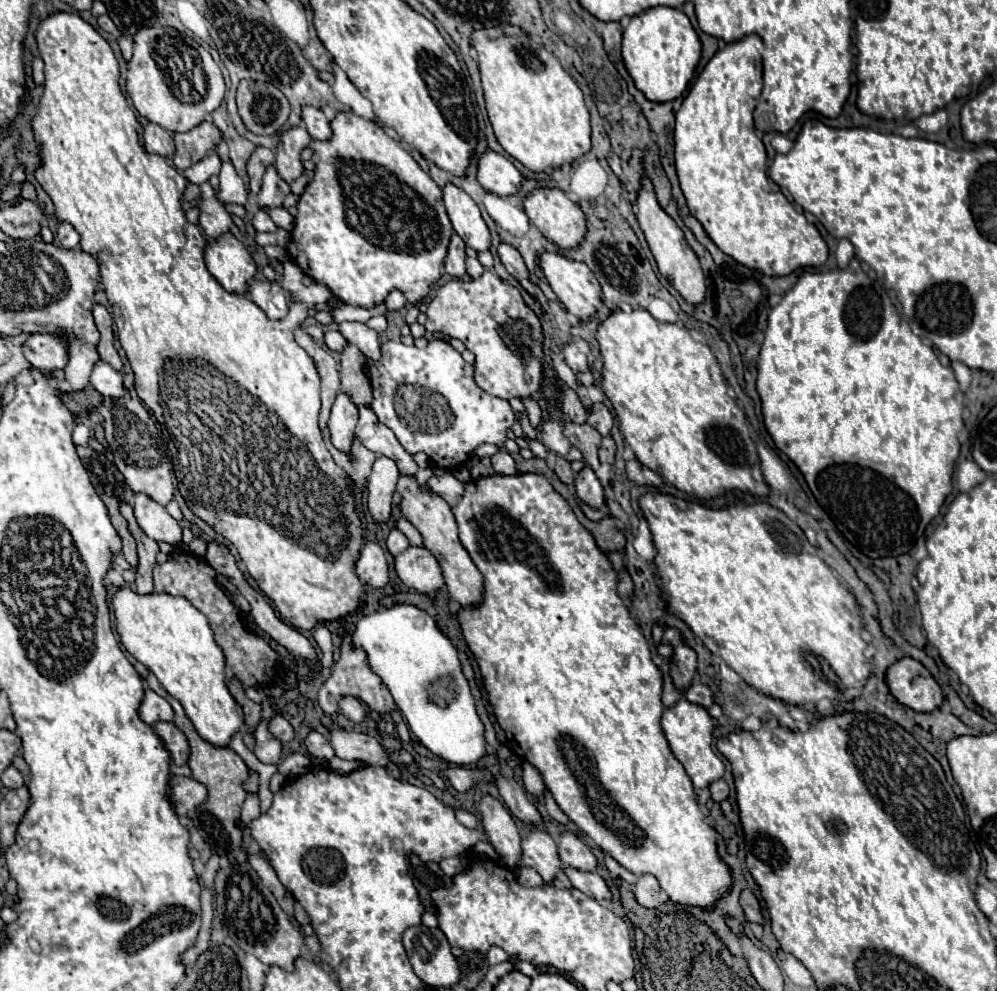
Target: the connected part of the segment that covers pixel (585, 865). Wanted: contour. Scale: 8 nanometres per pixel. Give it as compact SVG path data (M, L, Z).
M573 833L561 835L561 841L559 841L559 857L561 857L561 863L563 865L573 867L577 871L595 871L597 869L595 855Z

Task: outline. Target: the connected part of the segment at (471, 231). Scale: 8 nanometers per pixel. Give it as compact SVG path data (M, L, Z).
M453 183L443 187L443 201L455 233L467 243L467 247L475 251L489 251L491 233L481 217L477 203Z

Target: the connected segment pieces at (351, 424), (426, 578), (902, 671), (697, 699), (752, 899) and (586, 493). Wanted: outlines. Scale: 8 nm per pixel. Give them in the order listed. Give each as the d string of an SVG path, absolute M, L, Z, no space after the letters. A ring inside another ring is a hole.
M337 393L337 399L333 403L331 417L329 417L333 445L345 451L349 449L349 441L353 441L357 419L359 419L359 411L357 411L357 405L351 401L351 397L345 393Z
M409 547L395 557L399 579L419 593L435 593L443 587L443 573L427 547Z
M903 657L889 667L887 683L893 697L913 711L935 711L945 699L933 675L911 657Z
M695 681L685 689L685 699L697 705L705 705L709 709L713 705L713 691L709 685Z
M745 889L745 891L741 893L741 905L743 905L743 909L745 909L747 921L751 921L751 923L763 923L763 921L765 921L763 913L761 913L759 899L755 897L755 893L753 893L751 889Z
M585 465L585 467L579 471L579 475L577 475L577 479L575 479L575 487L577 487L577 497L579 497L583 503L587 503L587 505L591 505L591 507L595 507L595 509L601 509L601 507L605 505L603 487L601 487L595 471L593 471L589 465Z

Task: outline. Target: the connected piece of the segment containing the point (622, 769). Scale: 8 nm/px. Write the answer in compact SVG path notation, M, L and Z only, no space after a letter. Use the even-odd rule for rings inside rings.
M533 473L523 475L491 475L481 479L471 479L465 485L465 495L459 505L453 507L453 515L457 519L459 527L459 539L463 547L469 551L473 563L479 567L479 571L485 577L485 597L479 607L473 609L461 609L457 615L463 637L469 645L469 649L475 653L481 675L485 679L485 687L489 693L489 703L493 705L493 713L497 717L497 723L507 735L507 745L527 763L537 767L543 775L543 781L551 795L555 797L557 805L567 813L567 817L583 831L587 833L595 845L599 845L605 853L609 853L617 863L621 863L625 869L629 869L635 875L651 873L661 889L671 897L671 901L687 907L699 907L703 911L709 911L715 907L715 903L725 897L731 891L733 885L733 871L729 865L725 865L717 851L717 833L715 829L705 821L705 813L701 805L697 803L697 795L693 789L693 783L685 771L685 767L679 763L679 759L671 753L669 743L661 729L661 689L663 689L663 673L661 669L651 661L649 645L639 631L639 625L635 619L631 619L627 607L623 605L621 597L617 595L617 573L607 559L607 555L597 547L595 537L591 531L587 531L579 519L575 517L573 509L561 497L551 483Z

